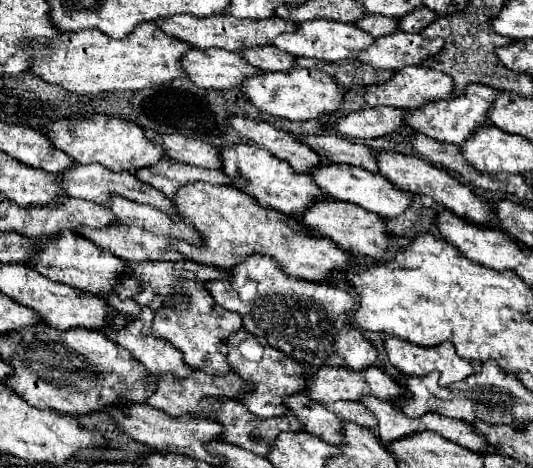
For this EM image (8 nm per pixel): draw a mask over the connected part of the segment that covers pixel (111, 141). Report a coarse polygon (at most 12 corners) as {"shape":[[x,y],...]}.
{"shape":[[114,116],[56,120],[44,134],[112,172],[154,166],[162,148]]}

